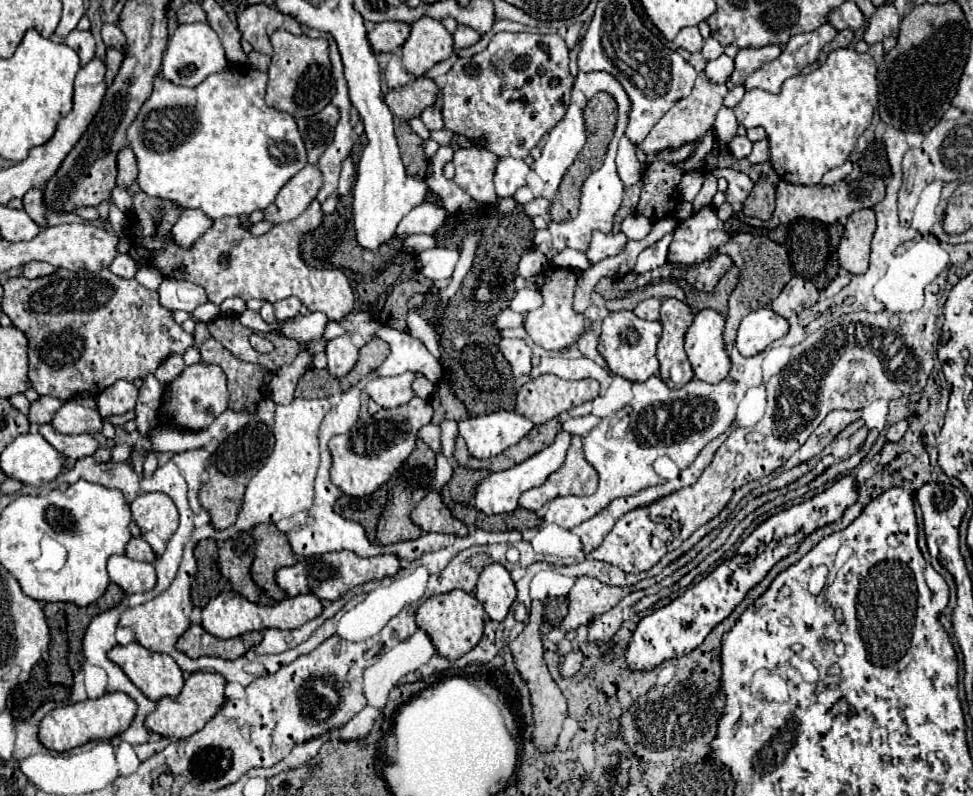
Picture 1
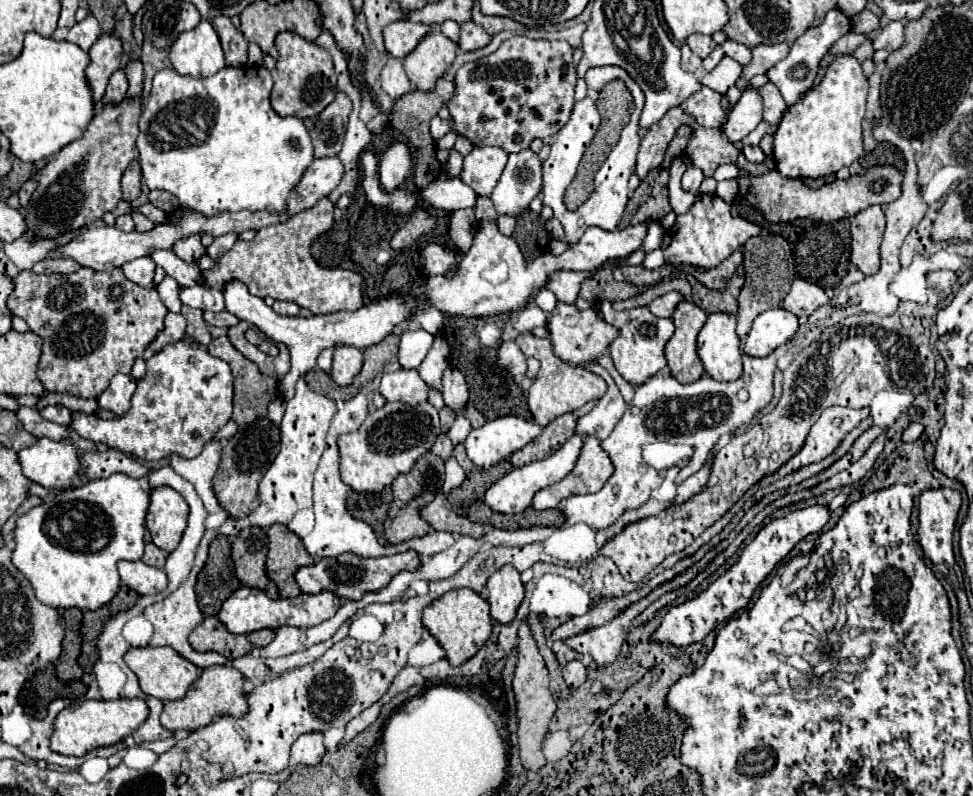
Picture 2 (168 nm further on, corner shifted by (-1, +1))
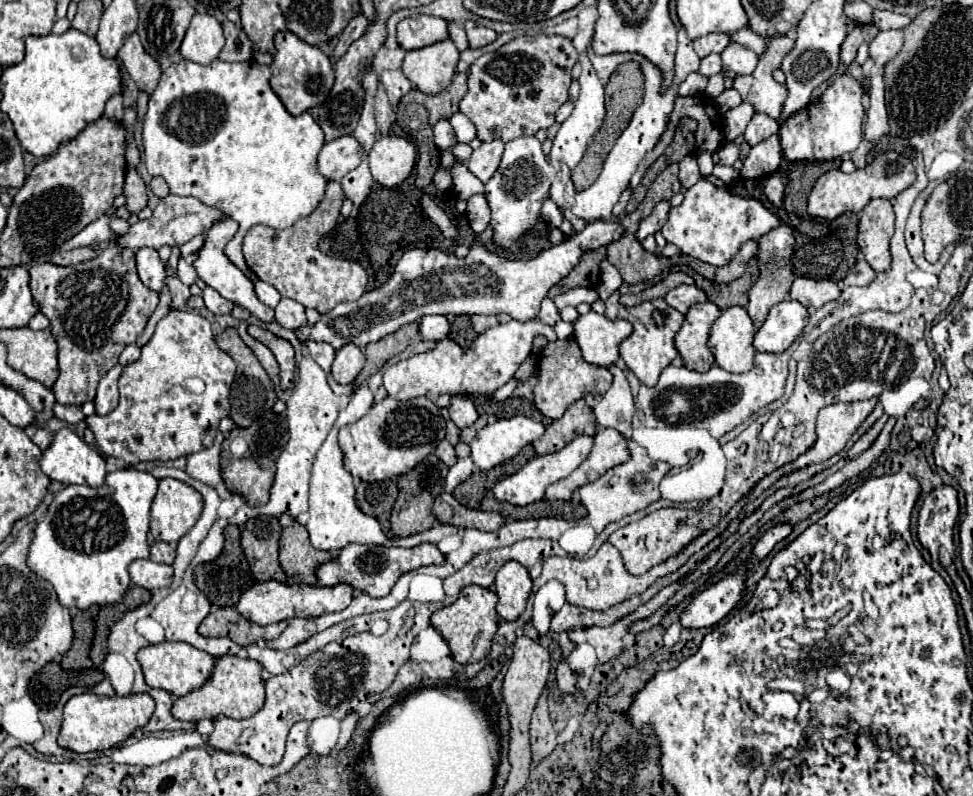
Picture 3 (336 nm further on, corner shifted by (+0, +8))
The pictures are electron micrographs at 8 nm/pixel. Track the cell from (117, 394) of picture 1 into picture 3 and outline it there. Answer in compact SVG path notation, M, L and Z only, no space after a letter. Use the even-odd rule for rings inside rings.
M115 364L99 382L97 388L97 398L95 398L95 406L97 406L97 414L107 414L111 412L117 404L119 404L119 378L121 378L123 366Z

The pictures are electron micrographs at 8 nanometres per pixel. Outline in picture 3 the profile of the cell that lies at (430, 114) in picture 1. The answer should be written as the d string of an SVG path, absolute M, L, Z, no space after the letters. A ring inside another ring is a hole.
M445 118L437 120L437 124L433 126L433 138L435 138L437 148L441 150L441 166L453 164L455 162L455 156L449 154L449 148L457 142L457 138L453 134L453 128L451 128L449 120L445 120Z

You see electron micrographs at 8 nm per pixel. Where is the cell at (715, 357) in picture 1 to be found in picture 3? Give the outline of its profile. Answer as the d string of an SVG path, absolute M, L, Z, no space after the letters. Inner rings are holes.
M743 306L727 308L709 330L709 350L727 372L747 372L753 364L755 328Z

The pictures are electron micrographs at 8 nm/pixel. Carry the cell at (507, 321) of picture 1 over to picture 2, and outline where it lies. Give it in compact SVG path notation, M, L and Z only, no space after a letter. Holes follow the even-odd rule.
M532 303L530 307L516 311L514 317L514 327L522 333L522 331L532 331L534 327L542 327L548 323L548 313L544 313L536 303Z

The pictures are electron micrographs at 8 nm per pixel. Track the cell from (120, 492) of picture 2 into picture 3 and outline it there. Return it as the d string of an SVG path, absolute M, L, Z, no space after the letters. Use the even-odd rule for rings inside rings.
M115 470L105 476L103 486L91 488L91 486L71 486L55 494L45 520L41 520L33 530L33 540L27 552L27 566L41 578L51 582L51 586L57 592L59 604L67 608L89 608L93 604L105 606L115 604L123 600L125 590L131 584L127 566L137 558L149 558L149 544L147 544L147 532L149 532L149 508L157 492L157 478L153 478L149 472L139 470Z

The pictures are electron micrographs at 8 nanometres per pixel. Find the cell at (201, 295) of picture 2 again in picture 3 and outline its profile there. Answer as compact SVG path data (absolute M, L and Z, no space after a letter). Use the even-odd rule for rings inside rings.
M211 286L203 288L203 300L205 300L207 310L211 310L213 314L229 314L231 308L235 306L229 300L225 300L223 296L219 296L219 292L215 292Z

